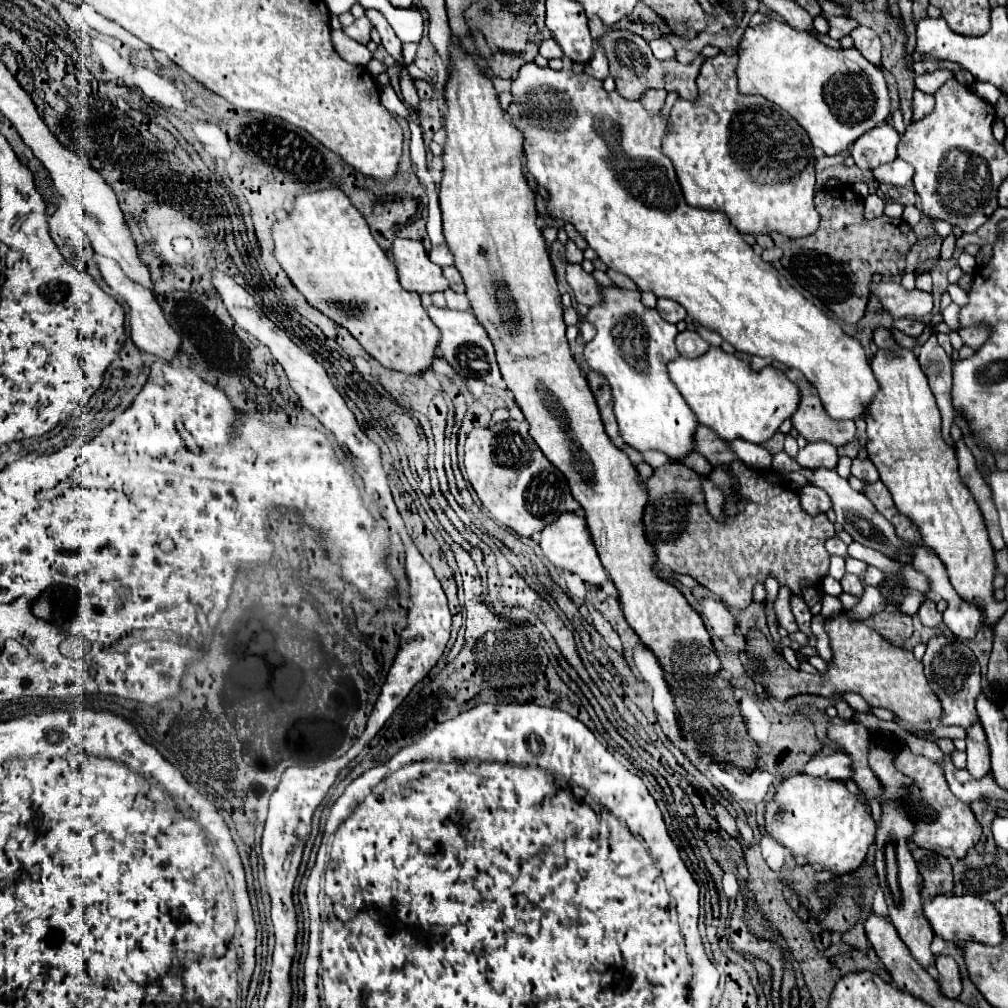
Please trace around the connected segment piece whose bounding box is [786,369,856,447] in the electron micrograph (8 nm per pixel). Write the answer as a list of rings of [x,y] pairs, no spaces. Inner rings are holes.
[[[788,369],[786,377],[800,389],[800,403],[792,415],[792,425],[800,435],[806,437],[806,441],[826,441],[838,447],[854,439],[854,421],[836,421],[828,417],[820,403],[820,397],[816,395],[816,389],[804,379],[800,371]]]

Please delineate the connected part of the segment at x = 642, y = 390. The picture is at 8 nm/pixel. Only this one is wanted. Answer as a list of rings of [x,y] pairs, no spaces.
[[[612,285],[600,287],[598,293],[600,303],[592,305],[582,317],[582,321],[596,327],[596,337],[584,347],[584,359],[590,371],[600,373],[610,385],[614,413],[624,443],[638,451],[662,451],[670,459],[690,453],[692,431],[698,423],[666,373],[666,363],[678,357],[674,345],[678,335],[676,325],[664,321],[656,309],[644,307],[640,291]]]

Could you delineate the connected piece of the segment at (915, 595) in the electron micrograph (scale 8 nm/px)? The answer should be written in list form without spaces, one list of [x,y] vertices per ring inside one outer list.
[[[910,589],[910,591],[906,591],[906,595],[902,597],[902,603],[900,603],[898,611],[902,611],[904,615],[914,615],[914,613],[918,611],[918,607],[920,607],[922,599],[924,599],[924,595],[922,595],[920,591]]]

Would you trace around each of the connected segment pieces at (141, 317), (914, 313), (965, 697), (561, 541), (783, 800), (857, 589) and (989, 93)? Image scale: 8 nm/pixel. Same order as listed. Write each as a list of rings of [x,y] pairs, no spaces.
[[[94,253],[94,263],[98,267],[98,271],[102,273],[102,279],[106,281],[106,285],[118,293],[126,305],[130,307],[130,339],[134,341],[134,345],[140,349],[140,351],[146,351],[146,353],[152,353],[160,359],[166,359],[166,361],[172,361],[172,357],[176,355],[178,347],[180,347],[180,337],[176,335],[176,331],[172,331],[172,327],[168,327],[168,321],[164,319],[162,315],[162,309],[154,297],[154,293],[146,287],[142,287],[140,283],[132,281],[120,267],[118,263],[114,263],[112,259],[104,257],[104,255],[98,255]]]
[[[894,281],[870,283],[870,291],[878,297],[882,309],[890,313],[892,319],[924,317],[932,311],[932,295],[926,291],[908,291]]]
[[[932,637],[922,657],[922,665],[932,693],[938,697],[942,705],[940,723],[958,725],[964,729],[972,727],[976,723],[974,699],[976,699],[976,691],[980,691],[982,687],[982,675],[978,663],[966,663],[966,647],[962,645],[962,641],[952,637]]]
[[[564,513],[564,515],[560,515],[560,519],[556,519],[556,523],[548,525],[540,535],[540,547],[542,547],[544,557],[554,567],[576,573],[582,581],[586,581],[590,585],[600,587],[608,579],[608,573],[606,573],[606,569],[602,567],[600,559],[598,559],[598,551],[596,551],[596,547],[592,543],[586,521],[582,517],[578,517],[578,515],[574,515],[574,513]]]
[[[792,775],[780,783],[774,799],[768,801],[766,831],[794,857],[806,857],[808,865],[820,865],[830,873],[852,873],[856,871],[874,843],[876,823],[866,811],[866,805],[846,789],[842,781]]]
[[[846,573],[844,577],[842,577],[842,589],[846,591],[846,593],[852,593],[852,595],[862,595],[862,591],[864,591],[864,585],[862,585],[862,581],[856,577],[856,575],[852,575],[852,573]]]
[[[976,81],[974,83],[974,91],[976,91],[976,95],[980,95],[984,101],[988,101],[992,105],[996,105],[996,101],[1002,95],[996,87],[992,87],[992,83],[984,83],[984,81]]]

